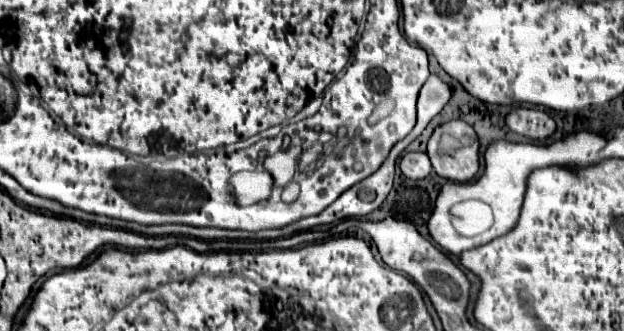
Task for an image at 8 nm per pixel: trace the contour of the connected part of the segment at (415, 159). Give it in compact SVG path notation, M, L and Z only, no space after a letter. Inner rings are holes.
M407 152L407 154L403 154L403 158L399 162L399 168L401 168L401 174L405 178L413 178L413 180L425 178L433 170L431 162L429 162L429 156L425 152Z

